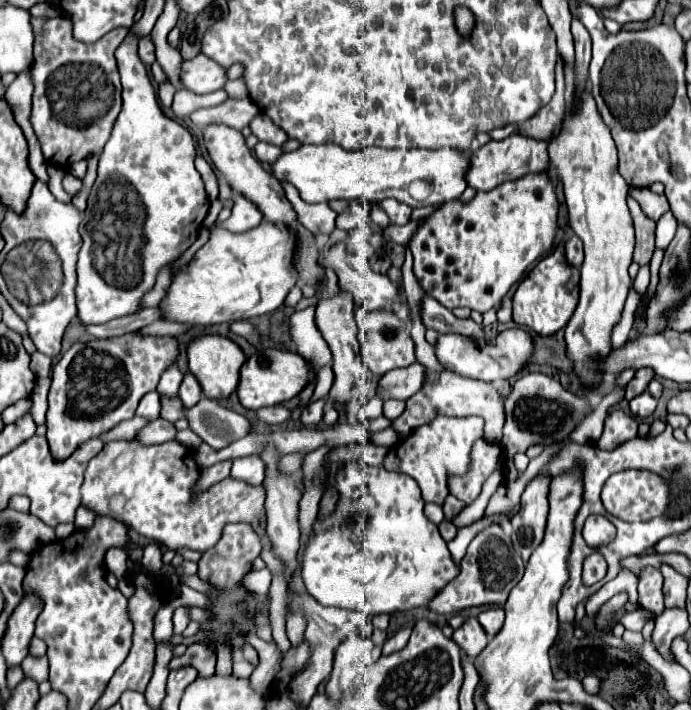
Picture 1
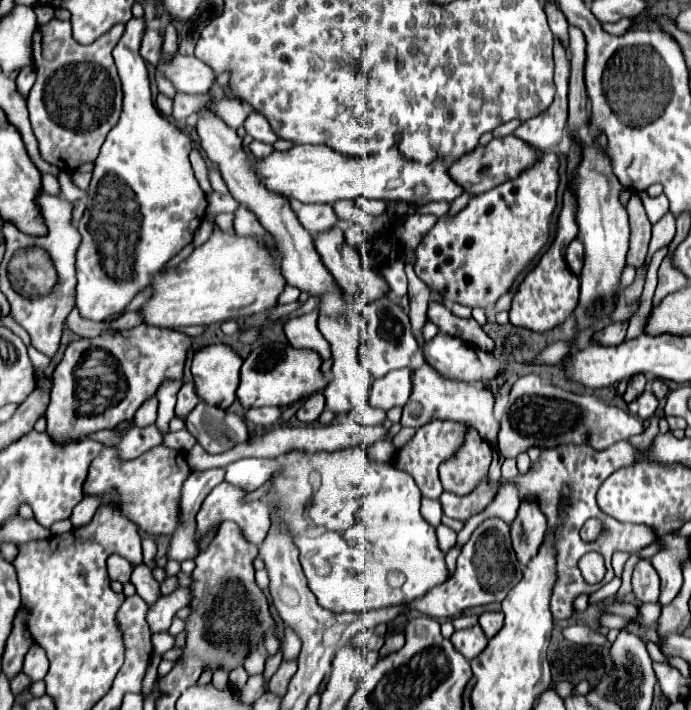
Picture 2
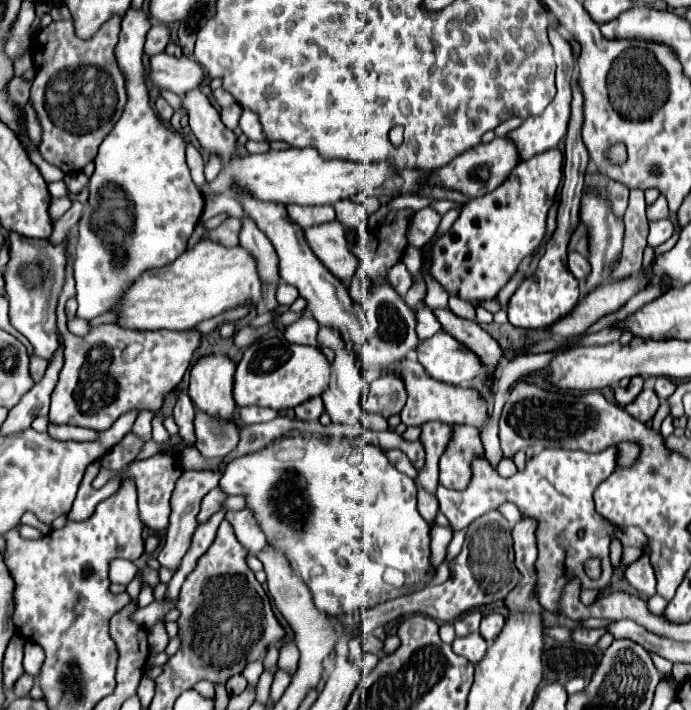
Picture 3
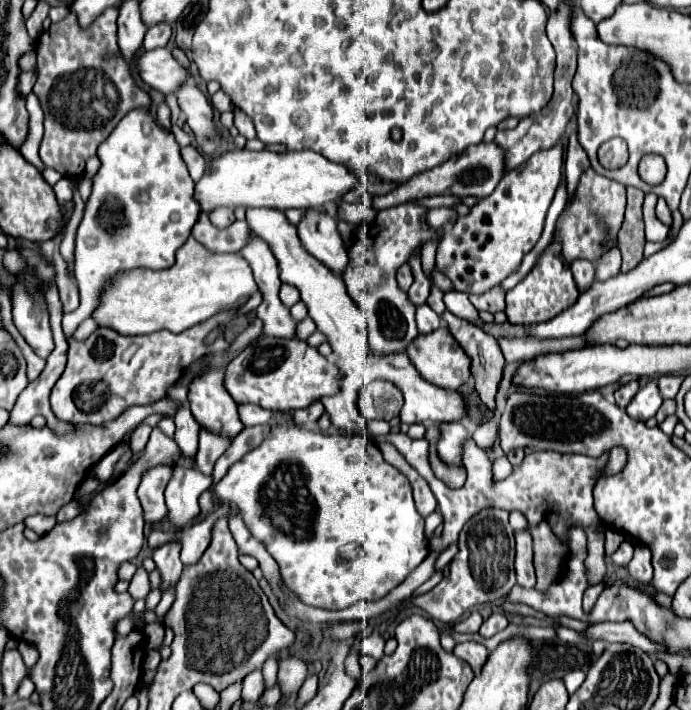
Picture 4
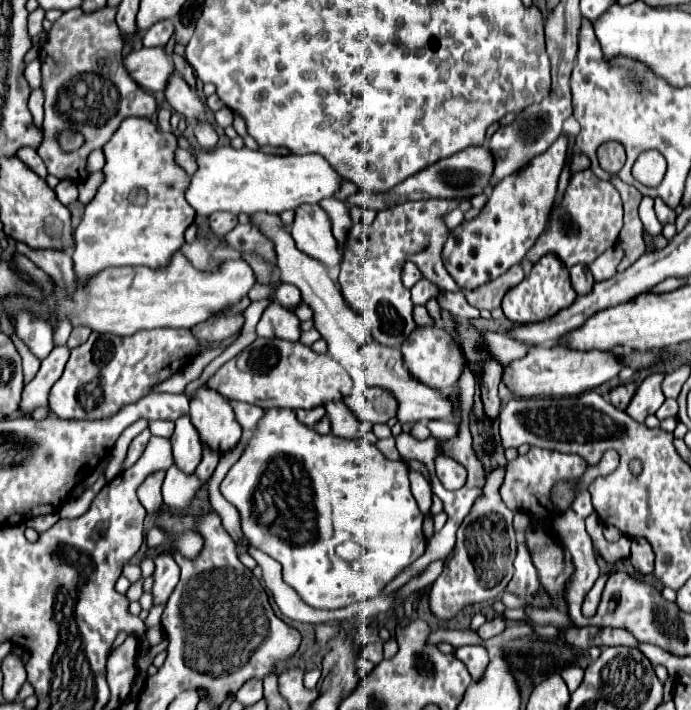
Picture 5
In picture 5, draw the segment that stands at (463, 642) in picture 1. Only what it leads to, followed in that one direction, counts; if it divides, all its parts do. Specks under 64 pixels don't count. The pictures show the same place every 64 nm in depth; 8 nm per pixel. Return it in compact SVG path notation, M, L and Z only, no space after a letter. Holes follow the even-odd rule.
M460 646L456 650L456 658L460 658L472 676L472 680L480 680L488 666L488 652L484 646Z

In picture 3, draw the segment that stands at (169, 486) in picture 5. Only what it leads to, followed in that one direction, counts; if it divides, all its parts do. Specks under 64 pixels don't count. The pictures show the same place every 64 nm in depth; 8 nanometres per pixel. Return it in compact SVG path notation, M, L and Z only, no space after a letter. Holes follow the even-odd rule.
M184 470L180 480L176 480L176 490L172 492L172 514L170 514L170 526L166 532L166 544L160 550L160 554L156 556L156 560L160 562L160 566L168 568L168 570L178 570L182 556L186 554L188 546L190 546L190 538L198 526L196 516L200 512L200 500L204 498L204 494L208 494L212 488L218 486L220 474L216 470Z

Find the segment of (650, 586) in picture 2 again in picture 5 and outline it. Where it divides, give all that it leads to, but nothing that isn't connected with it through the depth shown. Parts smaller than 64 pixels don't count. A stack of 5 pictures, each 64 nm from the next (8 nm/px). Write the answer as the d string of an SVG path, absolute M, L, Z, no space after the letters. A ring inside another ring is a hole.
M644 538L632 540L630 558L632 558L632 564L638 572L650 574L654 570L654 552L652 552L652 546L648 546L648 542L644 542Z

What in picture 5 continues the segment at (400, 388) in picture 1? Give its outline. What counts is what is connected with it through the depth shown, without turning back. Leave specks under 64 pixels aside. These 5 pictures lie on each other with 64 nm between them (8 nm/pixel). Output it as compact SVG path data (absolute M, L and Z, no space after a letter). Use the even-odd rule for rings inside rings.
M366 388L364 392L346 398L346 404L360 422L370 424L388 422L388 418L394 418L398 410L396 398L382 388Z

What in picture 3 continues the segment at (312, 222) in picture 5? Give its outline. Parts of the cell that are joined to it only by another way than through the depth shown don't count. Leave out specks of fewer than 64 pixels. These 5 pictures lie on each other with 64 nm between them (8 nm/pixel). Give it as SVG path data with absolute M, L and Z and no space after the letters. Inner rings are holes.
M338 220L304 228L306 242L316 258L340 280L350 280L356 272L356 256L346 242L344 226Z

